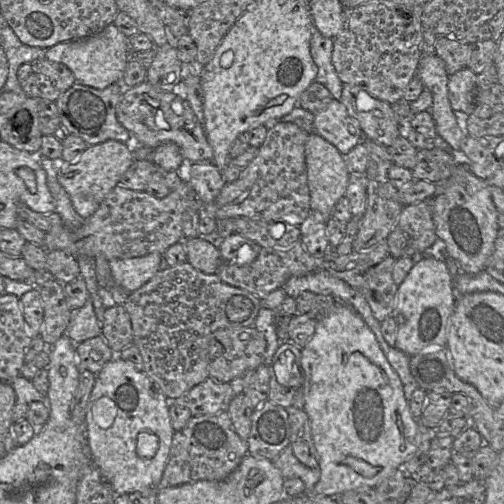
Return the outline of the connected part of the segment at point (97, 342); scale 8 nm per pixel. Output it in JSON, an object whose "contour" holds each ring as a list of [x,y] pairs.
{"contour":[[[102,334],[87,339],[76,346],[79,370],[88,370],[97,375],[106,363],[117,355],[107,344]]]}

